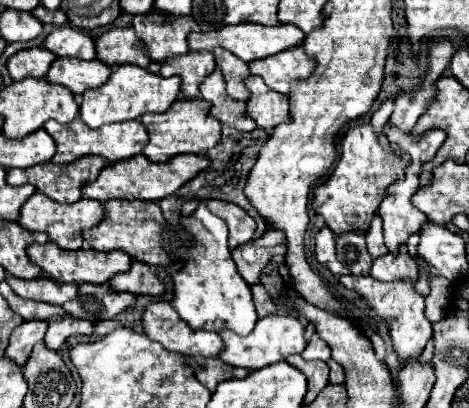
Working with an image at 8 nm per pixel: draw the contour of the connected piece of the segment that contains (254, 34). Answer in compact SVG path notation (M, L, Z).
M235 24L235 26L223 26L219 30L203 32L203 34L191 34L189 36L189 48L191 50L213 50L215 46L227 48L235 56L239 56L243 62L253 62L261 60L273 54L279 54L287 48L295 48L303 44L305 34L295 28L295 24L281 24L281 26L261 26L261 24Z

